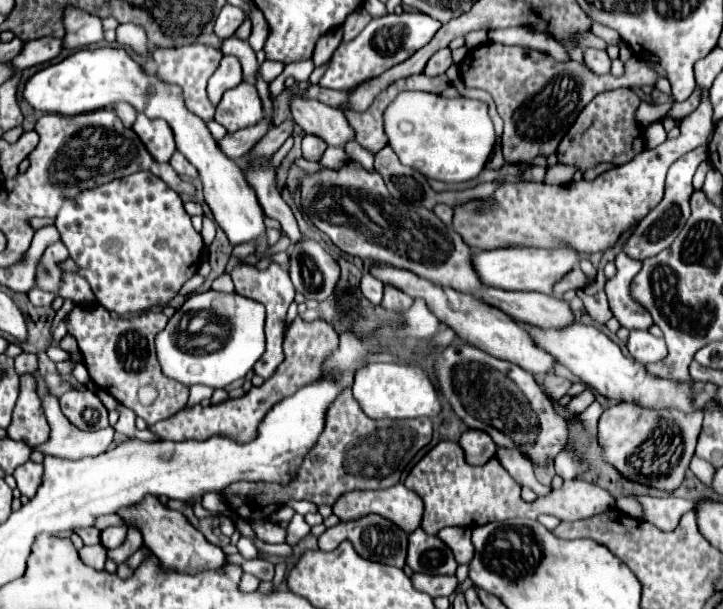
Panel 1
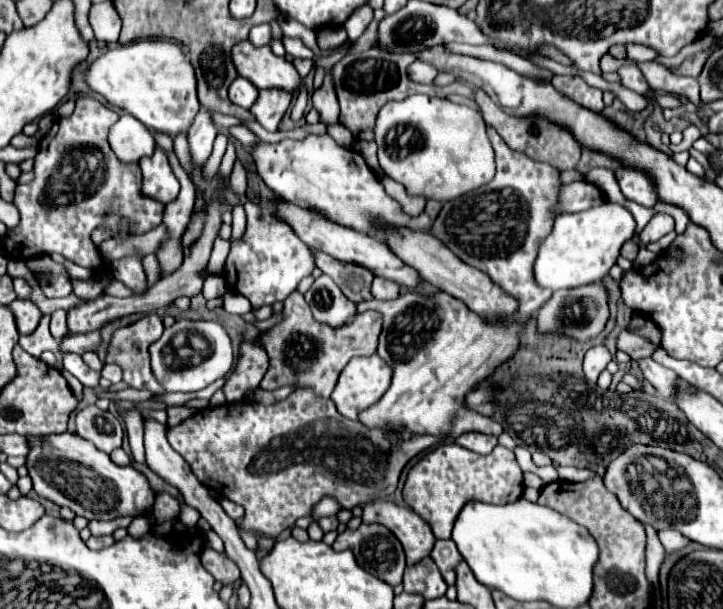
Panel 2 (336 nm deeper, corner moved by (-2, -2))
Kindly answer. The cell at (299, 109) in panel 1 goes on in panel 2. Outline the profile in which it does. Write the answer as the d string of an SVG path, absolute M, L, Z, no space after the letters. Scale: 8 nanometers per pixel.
M244 39L232 47L230 57L238 75L250 79L258 89L280 87L296 91L300 85L300 75L294 65L284 57L274 55L268 45L254 47L250 39Z

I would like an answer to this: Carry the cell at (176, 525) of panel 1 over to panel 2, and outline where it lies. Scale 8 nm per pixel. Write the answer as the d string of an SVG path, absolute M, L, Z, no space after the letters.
M74 433L54 435L28 435L26 469L34 483L34 491L40 497L54 501L60 507L70 507L76 515L86 519L114 519L122 515L144 515L154 501L154 493L148 479L132 465L118 467L112 459L98 451L86 439Z

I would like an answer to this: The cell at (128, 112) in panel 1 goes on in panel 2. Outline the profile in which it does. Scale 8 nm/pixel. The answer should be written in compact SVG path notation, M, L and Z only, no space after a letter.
M122 115L108 133L108 143L122 163L138 163L142 157L154 153L152 133L132 115Z

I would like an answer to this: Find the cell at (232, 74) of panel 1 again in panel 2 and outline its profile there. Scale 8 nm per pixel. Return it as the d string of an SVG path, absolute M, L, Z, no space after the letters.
M202 107L188 131L188 147L190 147L190 157L192 157L194 167L202 167L212 153L212 143L214 143L218 131L216 131L210 115L212 113Z

